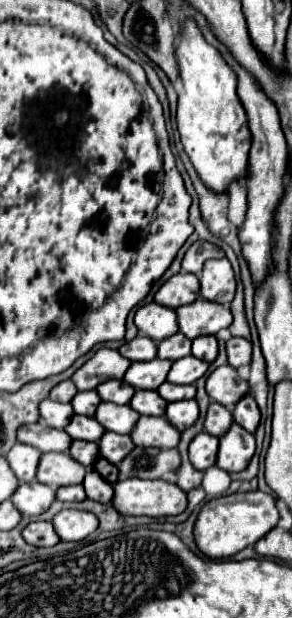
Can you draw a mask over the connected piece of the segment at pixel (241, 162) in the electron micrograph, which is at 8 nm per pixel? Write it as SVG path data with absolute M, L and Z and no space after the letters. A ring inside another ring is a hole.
M194 21L184 23L178 33L176 59L182 89L178 95L178 133L204 187L212 193L226 193L230 183L248 175L248 153L252 135L246 111L236 95L236 73L226 65L218 49L206 43Z

